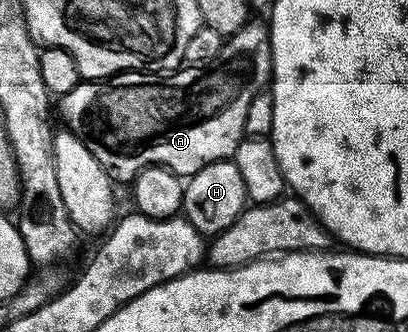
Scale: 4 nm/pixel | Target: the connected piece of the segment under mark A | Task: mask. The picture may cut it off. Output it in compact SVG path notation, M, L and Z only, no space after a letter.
M255 21L245 23L241 31L225 38L223 54L236 56L229 63L221 62L215 69L201 74L204 76L194 80L188 88L167 87L164 83L124 83L121 87L108 88L100 81L82 81L59 100L63 126L79 135L86 149L116 181L135 180L147 167L167 167L175 175L187 177L211 163L231 160L240 140L245 138L244 126L250 101L269 86L272 77L269 28Z

